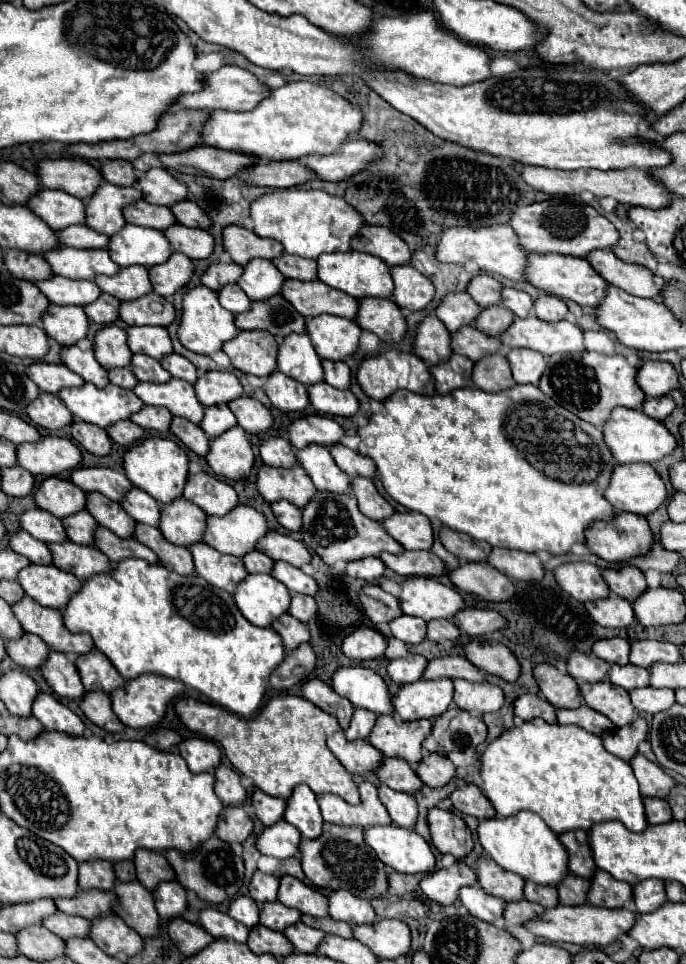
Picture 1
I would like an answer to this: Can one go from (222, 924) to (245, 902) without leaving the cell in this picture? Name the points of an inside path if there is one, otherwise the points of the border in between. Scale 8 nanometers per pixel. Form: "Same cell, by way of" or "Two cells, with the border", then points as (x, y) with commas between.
Two cells, with the border (227, 913), (232, 919), (235, 919), (236, 921), (243, 923), (244, 925), (246, 925), (246, 927), (249, 928)

